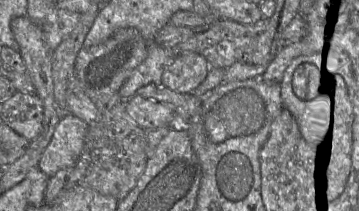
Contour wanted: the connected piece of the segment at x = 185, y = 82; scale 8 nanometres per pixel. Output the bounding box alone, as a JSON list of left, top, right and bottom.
[162,52,209,93]

